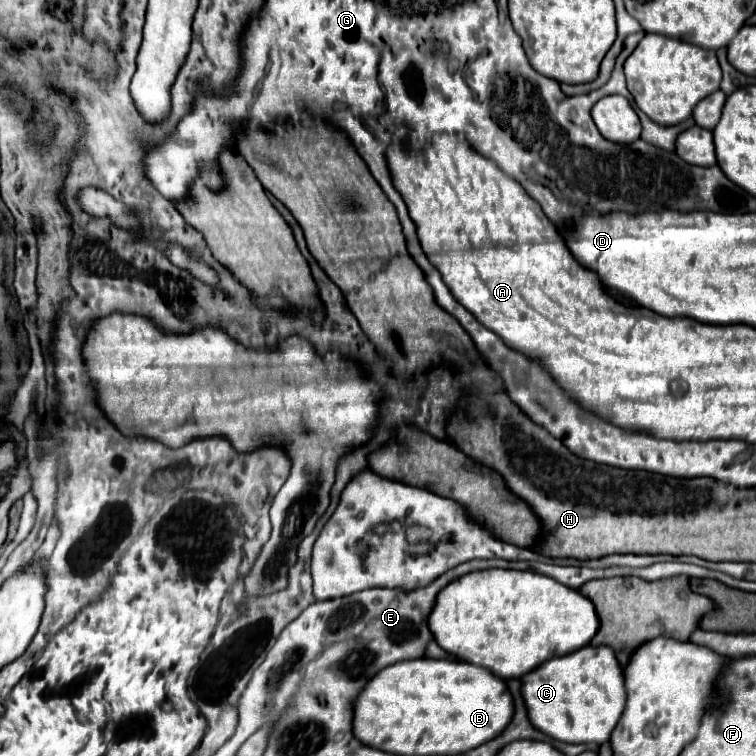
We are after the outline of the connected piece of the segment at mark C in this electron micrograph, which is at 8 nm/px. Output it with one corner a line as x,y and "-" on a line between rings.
584,646
566,656
556,656
522,676
520,682
530,724
546,736
570,744
608,742
626,702
622,668
606,646

